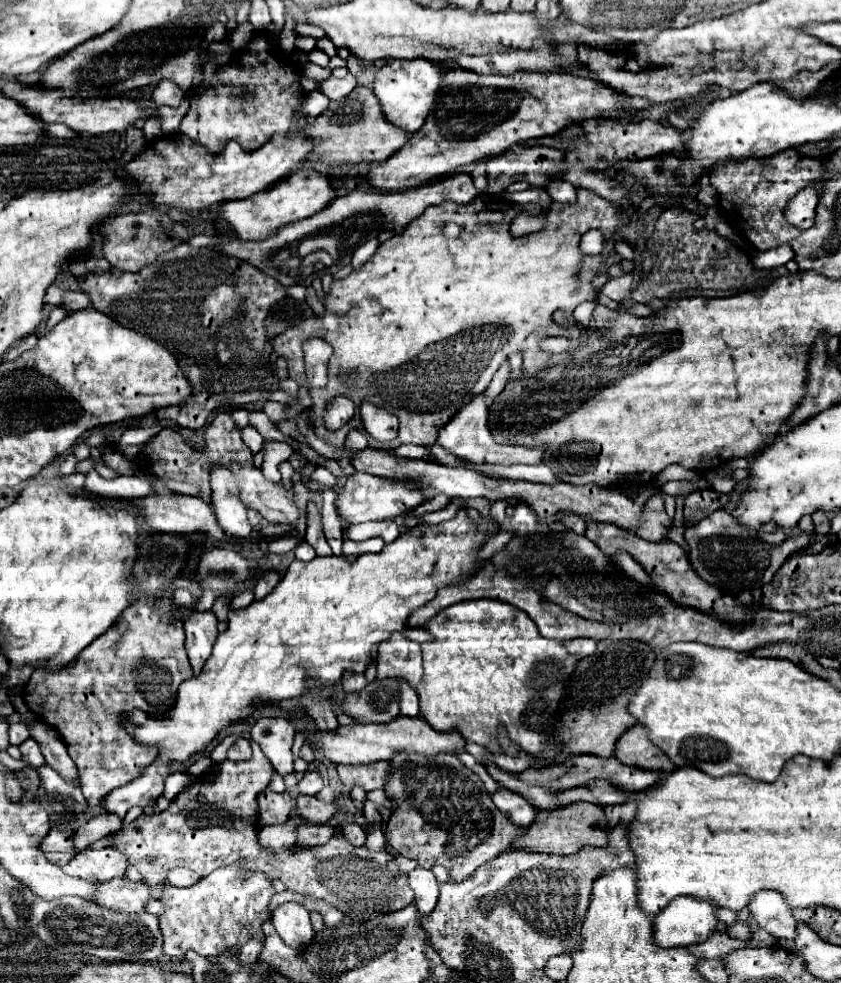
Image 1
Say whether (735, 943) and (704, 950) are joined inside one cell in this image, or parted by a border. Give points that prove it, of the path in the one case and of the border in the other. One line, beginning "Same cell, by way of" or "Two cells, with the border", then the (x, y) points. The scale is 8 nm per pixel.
Same cell, by way of (719, 940)

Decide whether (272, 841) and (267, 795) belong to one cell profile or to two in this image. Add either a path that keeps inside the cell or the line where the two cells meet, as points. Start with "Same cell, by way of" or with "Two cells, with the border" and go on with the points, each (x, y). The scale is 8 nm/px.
Two cells, with the border (261, 826), (285, 822), (288, 818), (288, 815), (291, 815), (291, 813), (295, 813)

